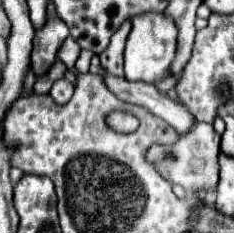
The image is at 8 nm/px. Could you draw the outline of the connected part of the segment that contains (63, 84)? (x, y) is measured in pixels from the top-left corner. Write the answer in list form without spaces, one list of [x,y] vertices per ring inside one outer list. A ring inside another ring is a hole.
[[[61,78],[61,80],[57,80],[57,82],[53,84],[53,88],[49,90],[49,96],[51,96],[57,104],[67,104],[67,102],[71,100],[71,96],[73,96],[73,84],[71,84],[69,80]]]

